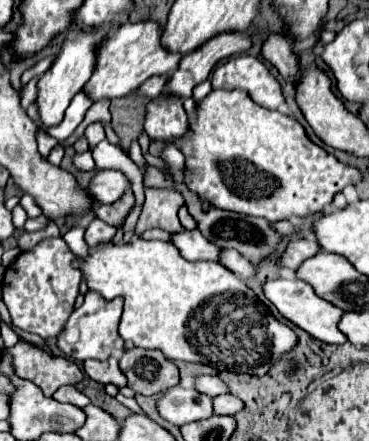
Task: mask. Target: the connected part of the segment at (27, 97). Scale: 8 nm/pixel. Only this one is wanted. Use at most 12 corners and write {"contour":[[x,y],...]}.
{"contour":[[38,78],[24,86],[20,96],[20,106],[28,106],[36,100],[36,82]]}

